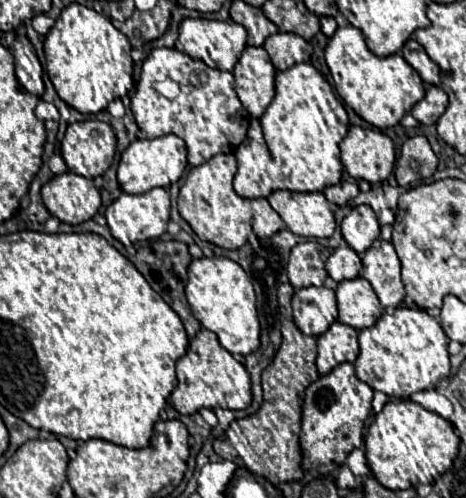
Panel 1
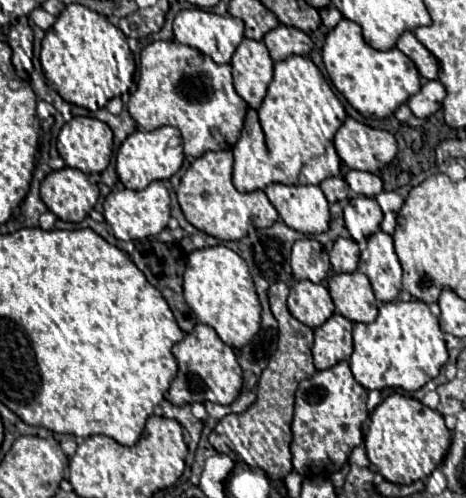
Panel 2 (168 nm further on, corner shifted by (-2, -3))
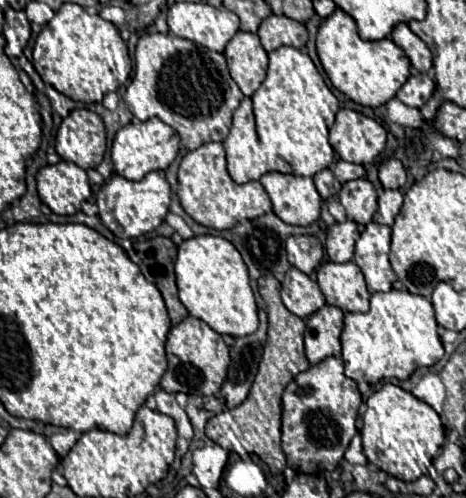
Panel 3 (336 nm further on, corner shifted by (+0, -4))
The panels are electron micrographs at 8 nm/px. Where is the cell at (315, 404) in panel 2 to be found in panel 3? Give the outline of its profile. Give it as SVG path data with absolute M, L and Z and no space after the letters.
M340 356L324 358L296 374L282 394L282 450L288 466L298 474L322 474L334 470L356 434L360 404L362 398L358 386L354 380L344 376Z

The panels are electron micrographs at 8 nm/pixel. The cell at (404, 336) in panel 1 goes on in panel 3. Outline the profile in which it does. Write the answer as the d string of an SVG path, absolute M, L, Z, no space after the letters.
M388 290L370 296L370 310L366 314L346 312L342 328L342 360L344 374L356 382L364 380L376 384L382 378L406 380L416 368L432 366L444 356L438 338L438 324L432 302L408 290Z

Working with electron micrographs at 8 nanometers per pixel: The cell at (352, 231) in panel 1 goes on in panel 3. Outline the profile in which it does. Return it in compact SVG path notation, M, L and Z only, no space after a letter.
M356 178L342 184L340 190L340 202L346 208L346 214L356 224L368 224L372 222L378 202L376 202L376 190L368 178Z

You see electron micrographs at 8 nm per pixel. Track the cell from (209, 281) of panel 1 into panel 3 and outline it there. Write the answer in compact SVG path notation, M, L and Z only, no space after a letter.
M202 234L182 240L176 258L176 286L186 310L204 320L218 334L238 338L256 332L258 312L254 292L250 288L248 268L242 262L240 252L226 238Z

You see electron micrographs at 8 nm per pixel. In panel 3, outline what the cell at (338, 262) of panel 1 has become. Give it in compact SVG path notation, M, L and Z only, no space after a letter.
M336 222L328 230L326 238L326 252L332 262L348 262L354 256L354 236L360 236L356 222Z

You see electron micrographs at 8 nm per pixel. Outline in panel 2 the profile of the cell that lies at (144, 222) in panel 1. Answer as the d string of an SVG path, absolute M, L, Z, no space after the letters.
M162 181L150 183L142 191L130 191L130 189L116 189L112 191L104 201L104 219L108 229L116 239L122 241L134 241L144 237L154 237L162 229L166 229L170 219L170 193L162 185Z

